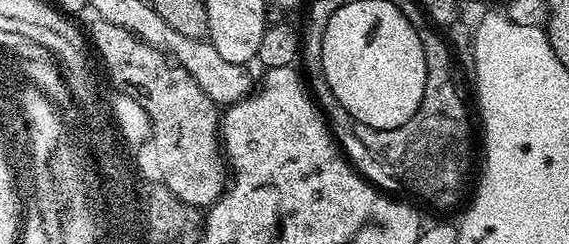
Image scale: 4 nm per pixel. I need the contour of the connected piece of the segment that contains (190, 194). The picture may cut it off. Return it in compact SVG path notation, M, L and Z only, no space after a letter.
M103 20L97 23L90 32L90 42L96 54L107 58L112 86L133 97L145 113L152 114L165 181L189 202L217 202L226 185L226 159L218 137L222 118L216 103L198 88L194 76L177 66L169 55L135 38L126 28Z

